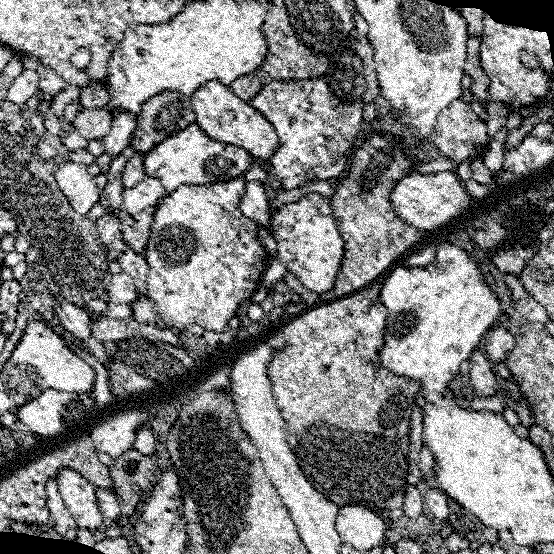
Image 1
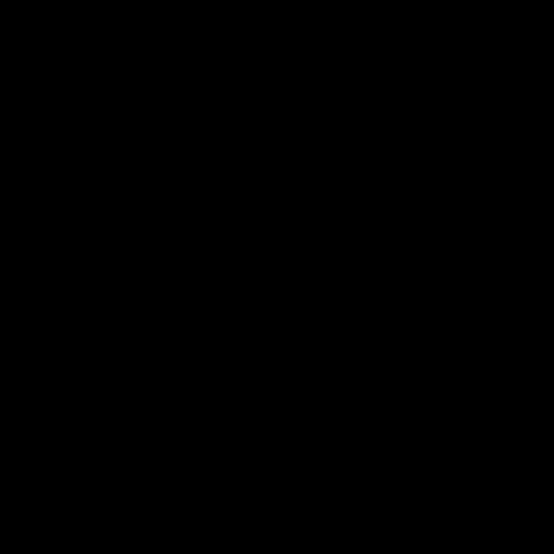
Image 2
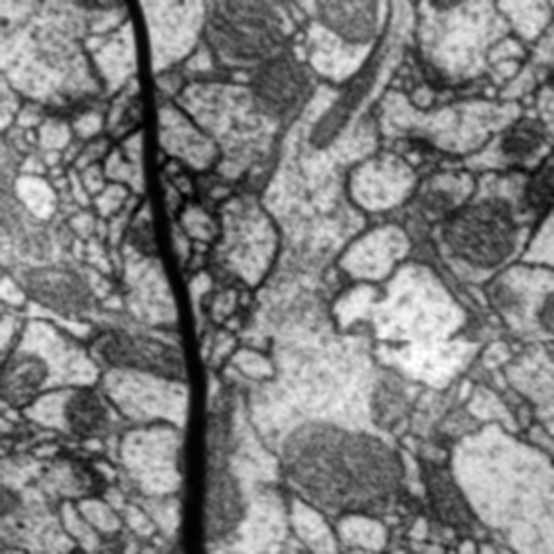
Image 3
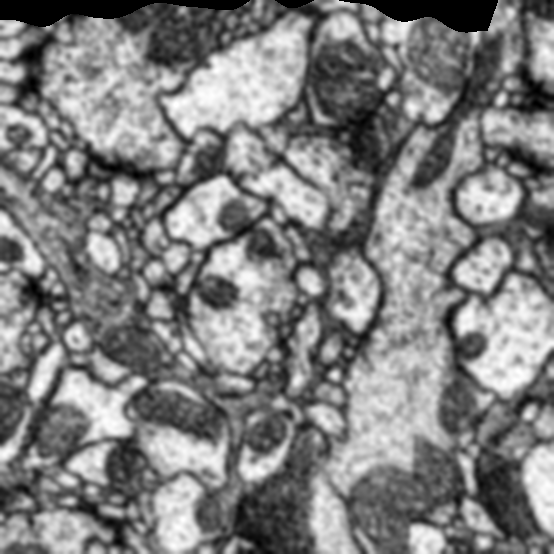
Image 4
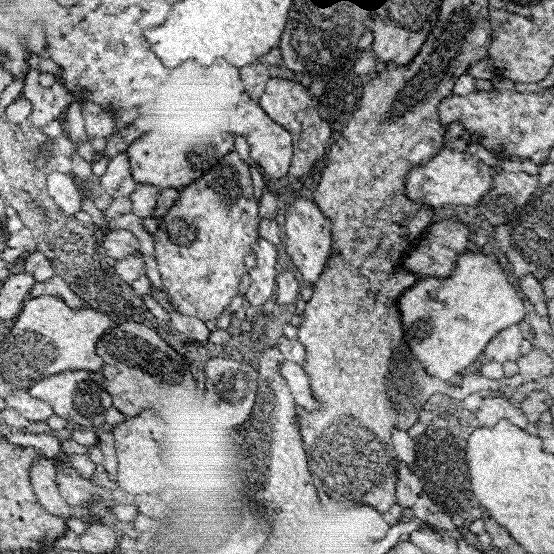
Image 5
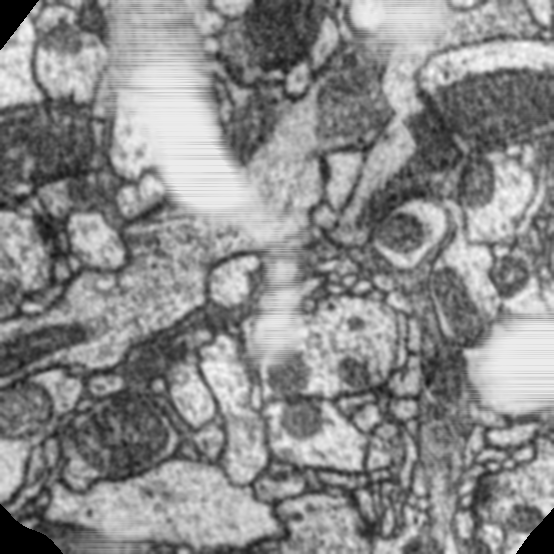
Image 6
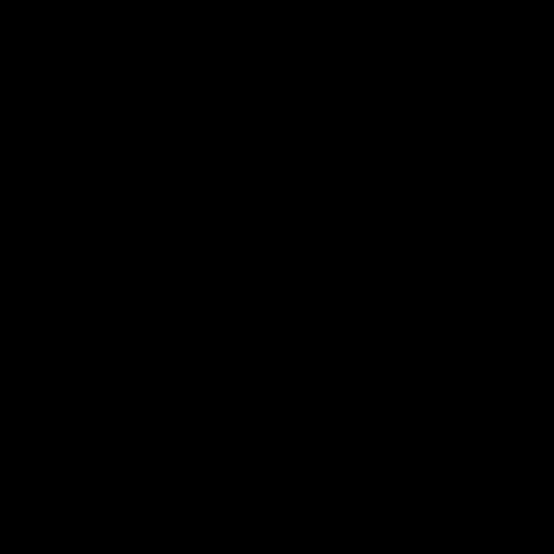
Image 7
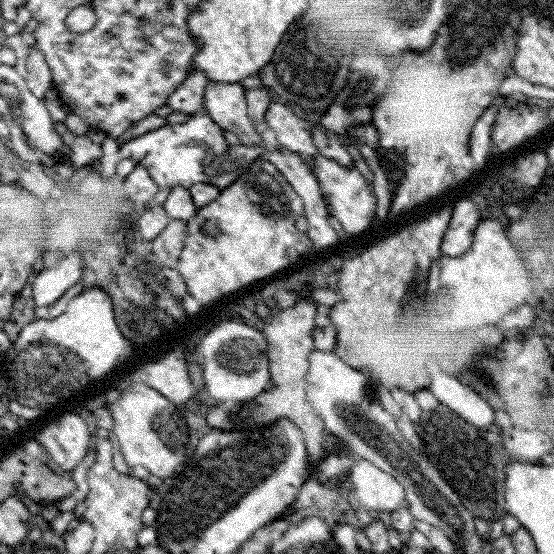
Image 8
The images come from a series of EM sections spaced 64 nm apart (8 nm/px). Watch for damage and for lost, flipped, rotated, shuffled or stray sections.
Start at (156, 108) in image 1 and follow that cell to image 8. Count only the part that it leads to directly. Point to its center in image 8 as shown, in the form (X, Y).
(187, 100)

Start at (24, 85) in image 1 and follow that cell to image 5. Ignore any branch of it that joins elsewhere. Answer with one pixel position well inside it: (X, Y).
(16, 88)

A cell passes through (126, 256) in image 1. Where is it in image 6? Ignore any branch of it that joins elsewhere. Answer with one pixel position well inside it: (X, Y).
(399, 408)

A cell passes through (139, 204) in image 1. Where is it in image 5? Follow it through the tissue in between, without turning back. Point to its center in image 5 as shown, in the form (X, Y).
(143, 201)

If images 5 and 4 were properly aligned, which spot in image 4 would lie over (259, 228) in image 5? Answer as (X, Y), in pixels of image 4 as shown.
(303, 284)

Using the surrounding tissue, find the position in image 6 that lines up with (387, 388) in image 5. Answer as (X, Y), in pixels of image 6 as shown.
(272, 126)

